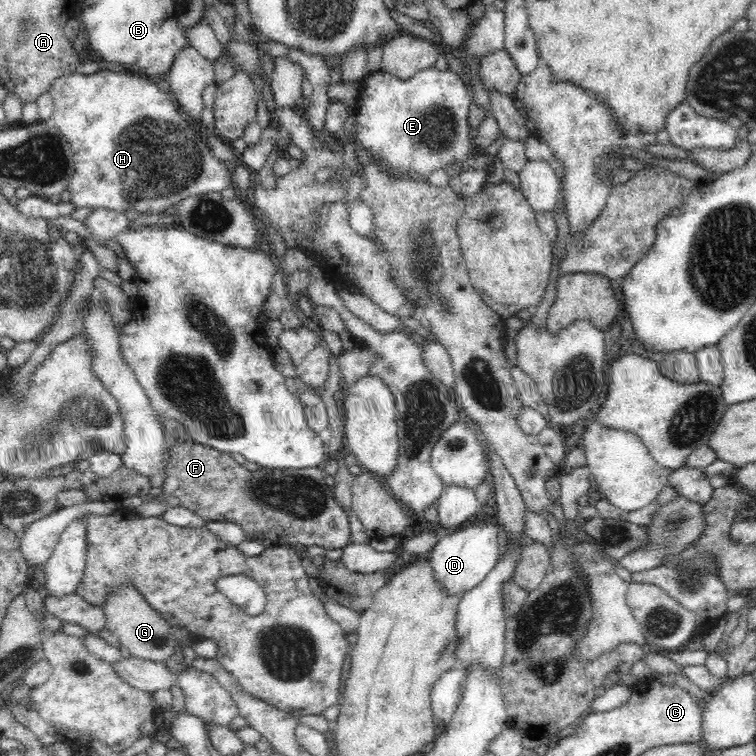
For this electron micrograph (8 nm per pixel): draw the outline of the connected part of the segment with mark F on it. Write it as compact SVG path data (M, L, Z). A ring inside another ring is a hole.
M172 441L169 446L169 460L162 483L164 496L176 496L180 505L201 516L205 522L234 522L239 524L248 539L268 538L276 545L295 545L299 549L322 546L326 550L343 549L350 542L350 524L345 510L337 503L333 489L324 481L322 467L282 468L256 472L240 466L234 456L200 443Z

